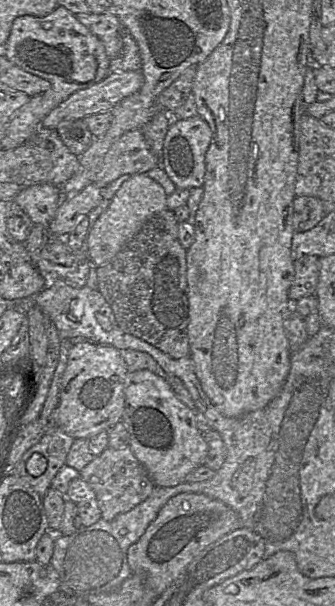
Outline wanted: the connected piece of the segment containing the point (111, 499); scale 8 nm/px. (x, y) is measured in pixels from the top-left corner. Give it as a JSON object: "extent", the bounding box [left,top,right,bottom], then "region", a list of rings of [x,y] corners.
{"extent":[80,446,155,521],"region":[[[108,446],[80,471],[80,477],[95,492],[101,518],[106,521],[113,520],[143,502],[155,486],[129,447],[114,449]]]}

